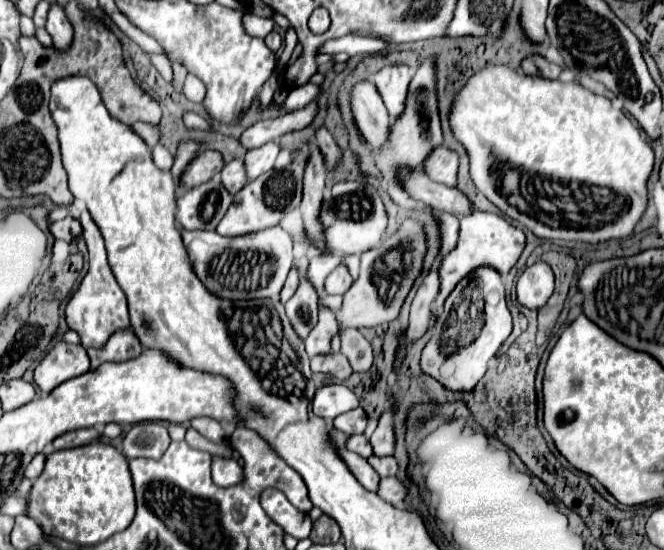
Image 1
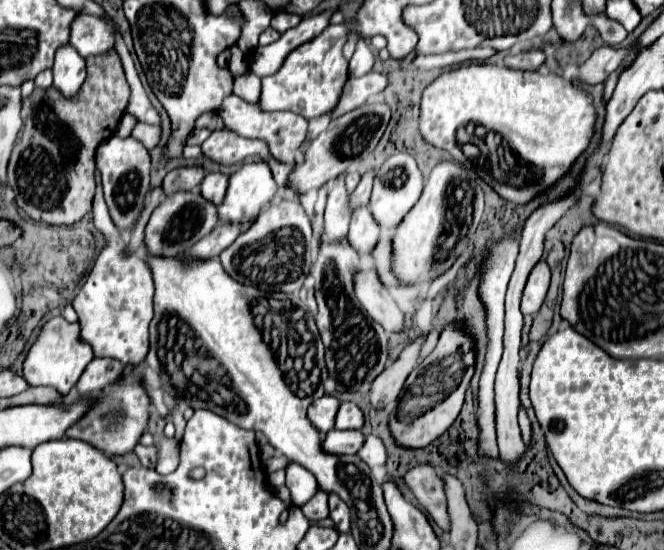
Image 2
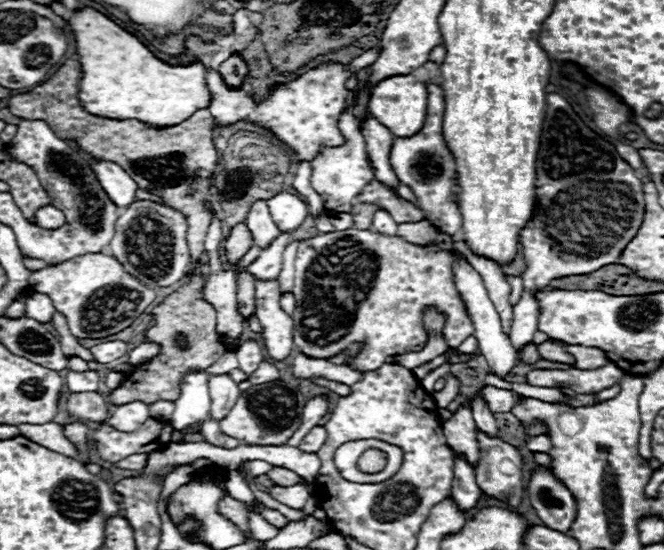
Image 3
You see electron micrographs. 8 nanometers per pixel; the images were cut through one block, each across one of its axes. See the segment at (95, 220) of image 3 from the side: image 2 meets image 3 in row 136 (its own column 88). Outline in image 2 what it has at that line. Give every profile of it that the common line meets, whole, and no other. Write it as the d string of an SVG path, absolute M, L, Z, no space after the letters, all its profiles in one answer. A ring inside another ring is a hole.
M78 14L72 22L70 44L82 58L102 56L114 50L116 22L106 14L104 18L94 14Z

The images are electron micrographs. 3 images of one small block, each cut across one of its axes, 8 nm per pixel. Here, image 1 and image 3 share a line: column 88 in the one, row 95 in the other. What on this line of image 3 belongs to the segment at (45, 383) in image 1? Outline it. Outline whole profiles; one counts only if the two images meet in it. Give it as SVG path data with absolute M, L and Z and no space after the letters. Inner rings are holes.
M360 94L358 106L352 110L346 108L340 116L338 128L344 132L344 138L348 140L348 144L344 144L340 148L328 148L312 162L312 176L310 176L312 188L322 196L324 208L330 212L348 212L352 198L356 198L360 194L360 190L374 178L374 172L372 172L372 166L370 166L368 154L366 154L366 142L358 130L358 120L366 112L368 98L370 98L370 94Z

